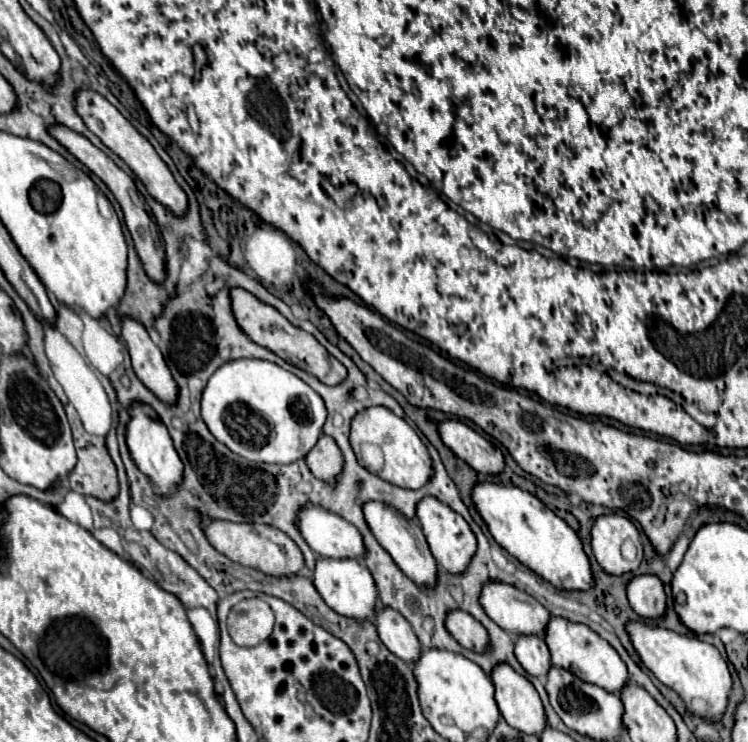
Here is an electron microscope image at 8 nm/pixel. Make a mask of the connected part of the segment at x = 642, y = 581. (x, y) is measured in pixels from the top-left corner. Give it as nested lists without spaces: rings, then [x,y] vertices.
[[[636,575],[628,581],[626,585],[628,601],[632,609],[644,617],[644,619],[654,619],[662,617],[666,609],[666,595],[662,581],[656,575]]]

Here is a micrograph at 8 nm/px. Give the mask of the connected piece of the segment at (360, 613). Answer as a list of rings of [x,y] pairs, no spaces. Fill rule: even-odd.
[[[316,557],[316,569],[314,569],[314,587],[318,589],[320,597],[326,601],[328,607],[332,607],[342,617],[354,617],[354,619],[370,619],[374,615],[374,607],[378,601],[378,591],[374,585],[374,579],[368,571],[368,567],[360,559],[328,559],[328,557]]]

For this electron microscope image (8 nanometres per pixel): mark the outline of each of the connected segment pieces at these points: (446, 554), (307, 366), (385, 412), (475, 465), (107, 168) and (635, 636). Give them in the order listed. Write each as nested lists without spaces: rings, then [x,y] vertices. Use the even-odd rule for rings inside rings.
[[[424,497],[422,501],[418,501],[416,519],[418,519],[418,523],[424,531],[424,537],[430,545],[430,551],[438,559],[438,563],[444,569],[448,569],[450,573],[462,573],[476,551],[476,537],[474,537],[472,529],[468,527],[468,523],[458,513],[454,513],[446,503],[438,501],[436,497]]]
[[[234,287],[230,289],[230,307],[234,313],[234,319],[238,323],[238,327],[260,347],[270,349],[272,353],[276,353],[278,357],[282,357],[286,363],[292,363],[298,369],[304,369],[306,373],[318,377],[322,383],[326,385],[338,385],[344,377],[346,377],[346,367],[336,361],[316,339],[314,335],[294,327],[278,309],[274,309],[272,305],[262,303],[256,295],[248,293],[242,287]]]
[[[378,405],[378,407],[362,409],[362,413],[356,413],[354,421],[350,423],[350,445],[358,455],[360,463],[364,463],[360,455],[360,445],[380,447],[384,453],[384,465],[382,469],[376,471],[376,475],[392,485],[406,487],[406,489],[420,489],[432,475],[432,461],[426,445],[420,441],[416,431],[402,417],[394,415],[388,407]]]
[[[448,419],[438,427],[438,433],[442,443],[478,473],[496,475],[504,469],[504,457],[500,449],[462,421]]]
[[[60,123],[50,125],[50,127],[48,127],[48,133],[50,133],[58,143],[62,143],[78,161],[82,161],[92,173],[96,173],[96,175],[108,185],[108,189],[112,191],[112,195],[116,197],[116,201],[118,201],[120,207],[122,207],[126,227],[128,227],[128,231],[130,231],[130,235],[132,235],[132,239],[134,239],[136,251],[138,251],[138,255],[140,255],[140,259],[142,259],[142,263],[144,263],[146,273],[150,275],[150,279],[162,281],[162,279],[164,279],[164,253],[158,251],[158,247],[156,247],[156,241],[154,241],[152,231],[150,231],[152,219],[150,219],[146,201],[144,201],[144,197],[138,193],[134,181],[132,181],[132,179],[130,179],[130,177],[128,177],[128,175],[126,175],[126,173],[124,173],[124,171],[122,171],[106,153],[104,153],[104,151],[100,151],[98,147],[94,147],[84,135],[72,131],[72,129],[68,129],[66,125],[60,125]]]
[[[628,621],[626,633],[646,669],[652,671],[654,677],[660,679],[666,687],[674,689],[692,713],[712,721],[720,719],[728,703],[732,679],[726,661],[714,645],[698,641],[694,637],[682,637],[670,629],[652,627],[646,621]]]

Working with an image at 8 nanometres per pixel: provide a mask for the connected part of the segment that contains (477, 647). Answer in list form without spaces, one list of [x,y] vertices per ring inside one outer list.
[[[452,609],[446,613],[444,625],[448,633],[466,649],[472,649],[476,653],[482,653],[488,647],[488,633],[486,629],[462,609]]]

